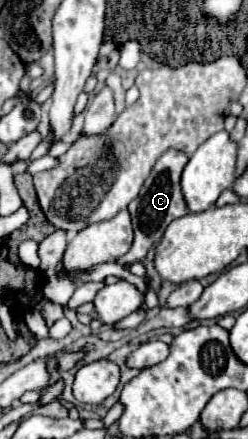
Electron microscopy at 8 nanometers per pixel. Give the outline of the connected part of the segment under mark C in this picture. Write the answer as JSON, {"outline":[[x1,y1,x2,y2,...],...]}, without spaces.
{"outline":[[169,149,167,153,163,153,155,167,151,169,151,175,147,177,145,185,141,187,139,195,129,203,129,213,131,213,131,219,133,219,133,227,135,227,135,241,133,241,133,247,129,249,129,253,125,253,121,259,117,259,117,263,135,263,135,261,143,261,147,251,151,247,157,245,157,241,161,241,167,225,183,215,189,213,187,205,185,205,185,197,181,193,181,171,185,169,189,157,181,151,175,151,175,149]]}

